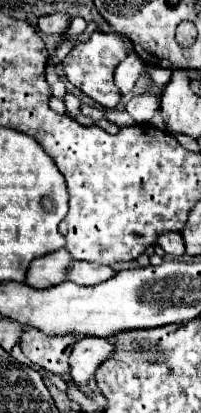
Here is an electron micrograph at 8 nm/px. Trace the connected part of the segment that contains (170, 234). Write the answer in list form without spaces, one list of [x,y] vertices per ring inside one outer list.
[[[166,231],[166,233],[160,233],[158,235],[158,245],[170,253],[170,255],[184,255],[184,243],[182,243],[182,235],[176,233],[176,231]]]

